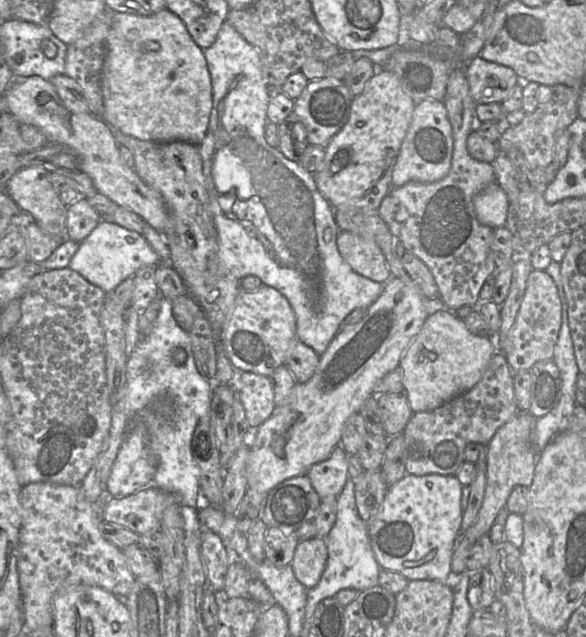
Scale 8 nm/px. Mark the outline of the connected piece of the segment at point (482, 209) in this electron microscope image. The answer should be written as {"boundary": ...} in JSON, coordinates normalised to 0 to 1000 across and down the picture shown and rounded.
{"boundary":[[[848,286],[834,289],[807,311],[807,327],[814,345],[828,355],[848,359],[863,350],[867,312]]]}

